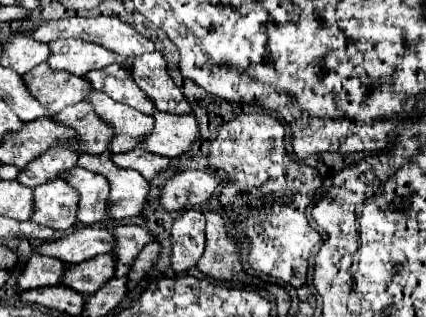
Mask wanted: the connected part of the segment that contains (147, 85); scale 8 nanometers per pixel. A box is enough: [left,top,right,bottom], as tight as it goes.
[130,51,192,113]

